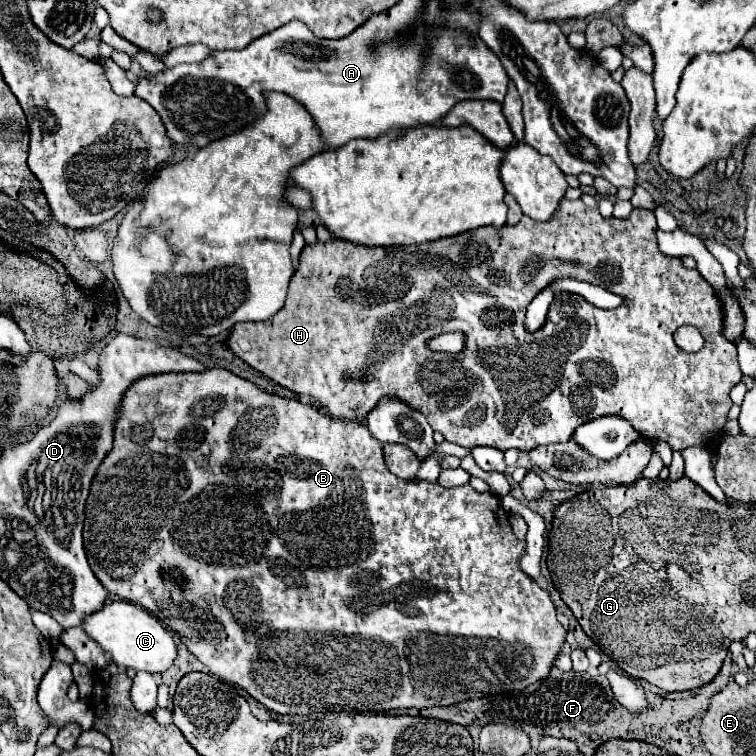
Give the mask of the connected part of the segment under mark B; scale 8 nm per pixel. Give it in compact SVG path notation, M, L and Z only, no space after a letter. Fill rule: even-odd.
M210 368L198 374L150 374L150 376L142 376L136 382L132 382L128 386L128 390L124 392L122 400L120 400L120 410L118 410L118 418L114 422L114 446L112 450L106 454L106 458L102 460L102 464L98 466L98 472L90 484L90 494L86 500L86 520L84 520L84 548L88 554L88 562L92 566L92 572L96 574L96 578L102 582L104 588L108 588L112 594L116 594L118 598L126 598L130 602L136 602L140 606L144 606L146 610L152 610L164 624L168 624L178 636L180 640L188 646L188 650L204 664L208 666L208 670L232 684L242 686L244 690L250 692L252 698L256 698L260 704L264 704L266 708L278 712L278 714L314 714L314 712L348 712L348 714L374 714L374 712L388 712L394 708L434 708L434 706L450 706L450 704L458 704L458 702L466 702L466 700L474 700L474 698L486 698L492 694L500 694L500 692L512 692L512 690L522 690L534 682L538 682L540 678L548 676L548 670L554 662L554 658L560 652L560 646L564 642L566 636L566 628L556 620L556 608L548 596L546 590L542 590L530 576L526 576L520 568L518 568L518 558L524 552L524 542L520 542L510 528L508 522L508 514L504 512L500 500L496 496L492 496L490 492L476 492L472 490L468 484L460 486L460 488L452 488L446 490L440 484L432 484L432 482L418 482L418 480L402 480L398 476L394 476L386 464L384 464L384 454L382 454L382 446L380 442L366 430L364 424L360 422L334 422L334 418L330 418L326 412L314 408L314 406L304 406L298 400L288 400L288 398L278 398L272 394L266 394L264 390L260 390L258 386L254 386L248 380L238 378L236 374L224 370L224 368ZM166 566L178 566L184 570L188 584L182 586L174 586L170 582L166 582L160 576L160 568Z

